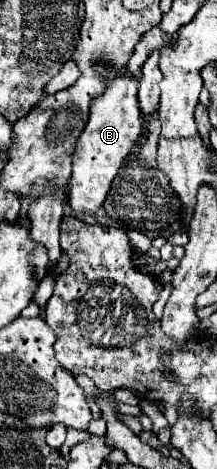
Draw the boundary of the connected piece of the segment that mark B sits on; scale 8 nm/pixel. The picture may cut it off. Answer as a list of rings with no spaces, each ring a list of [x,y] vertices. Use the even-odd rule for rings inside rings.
[[[120,76],[108,84],[102,96],[92,100],[90,120],[84,132],[80,134],[76,152],[72,156],[74,166],[70,176],[72,186],[68,190],[68,204],[74,212],[92,214],[100,210],[116,172],[120,170],[130,148],[138,142],[142,132],[142,122],[140,122],[140,108],[136,94],[138,94],[138,80]]]

